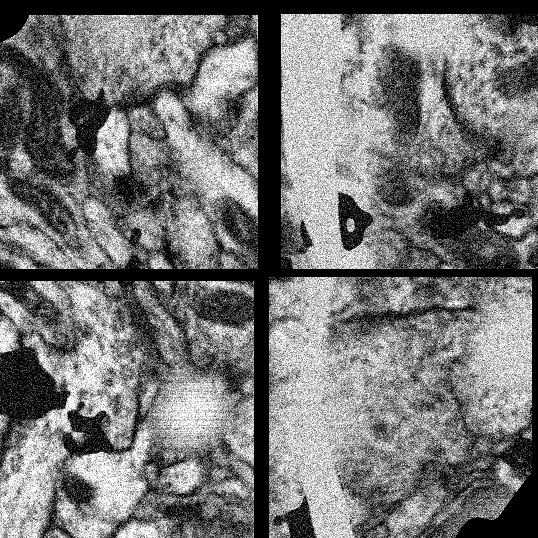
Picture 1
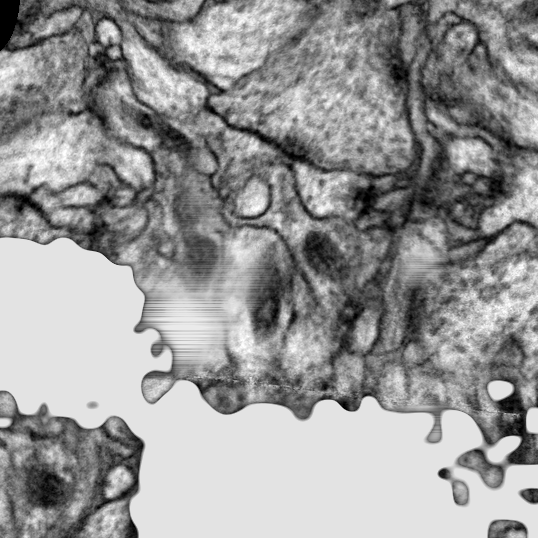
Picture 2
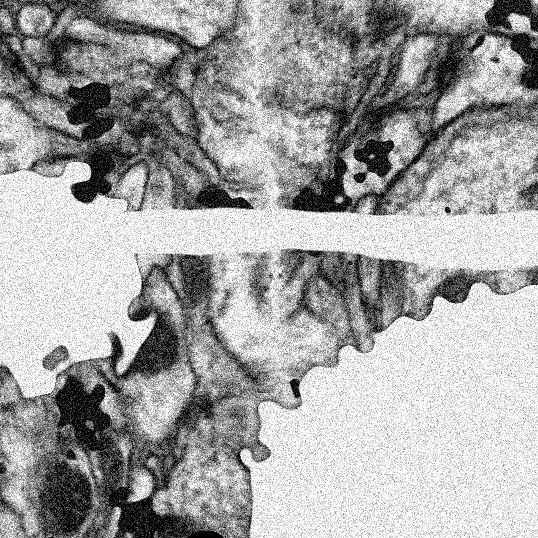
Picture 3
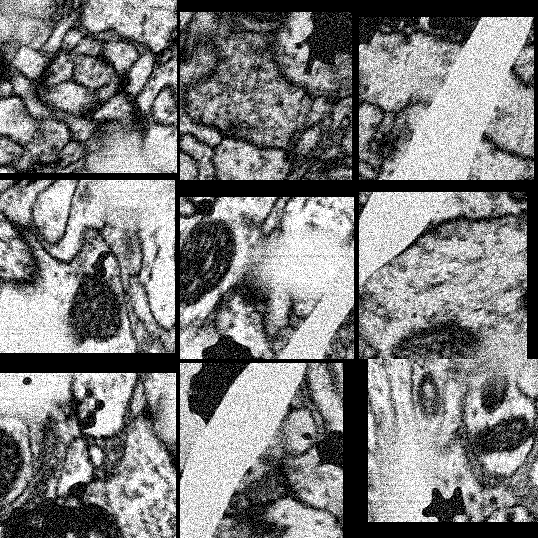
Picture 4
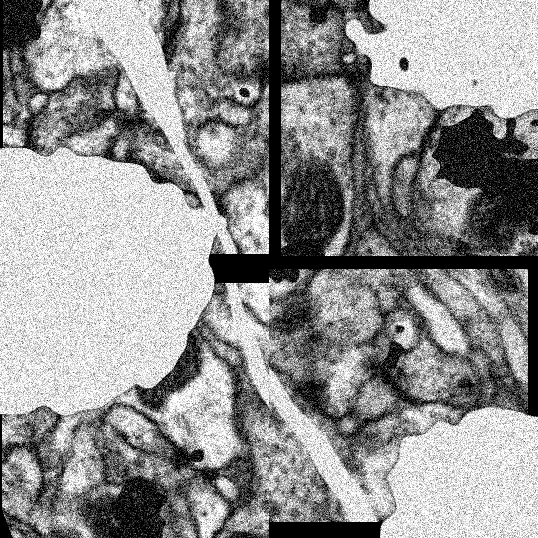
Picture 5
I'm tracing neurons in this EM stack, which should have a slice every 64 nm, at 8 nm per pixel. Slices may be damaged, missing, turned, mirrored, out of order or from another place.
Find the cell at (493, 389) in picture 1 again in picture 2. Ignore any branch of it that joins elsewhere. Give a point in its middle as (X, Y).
(229, 41)

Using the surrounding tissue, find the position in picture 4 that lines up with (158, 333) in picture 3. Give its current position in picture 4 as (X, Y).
(106, 301)

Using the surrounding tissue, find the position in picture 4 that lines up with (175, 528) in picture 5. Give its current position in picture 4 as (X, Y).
(39, 471)

